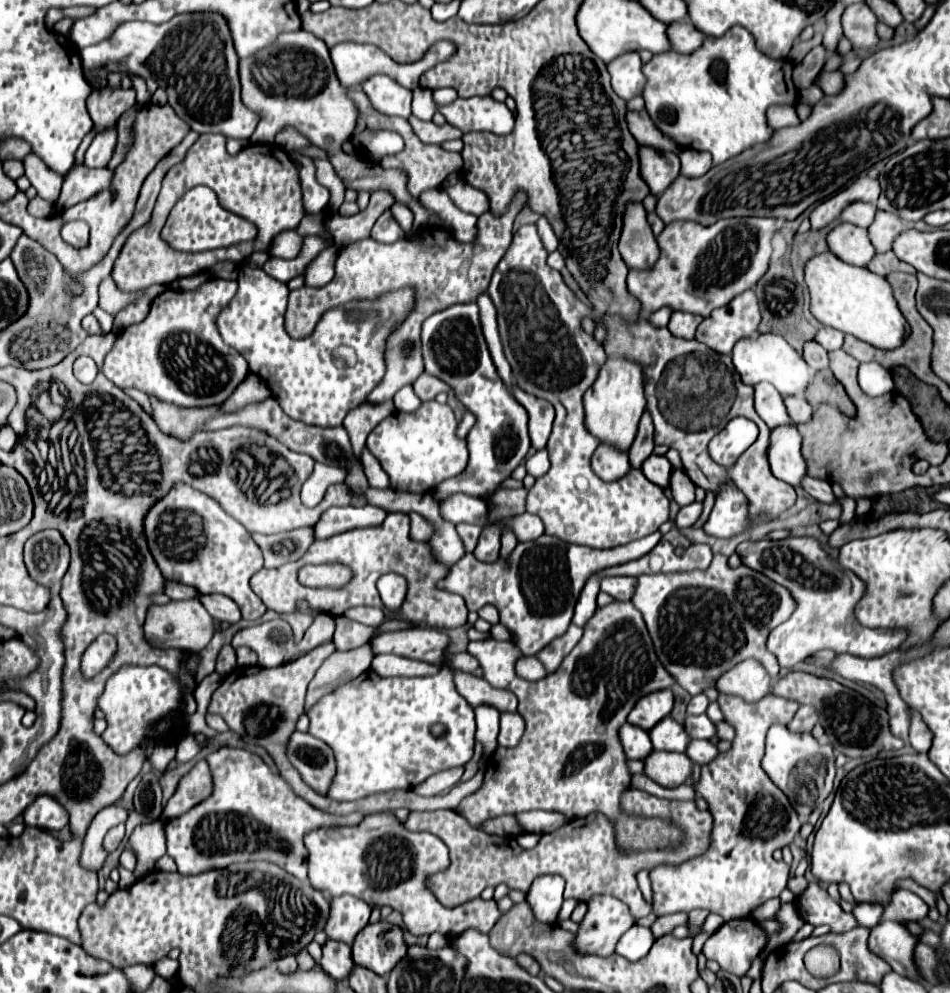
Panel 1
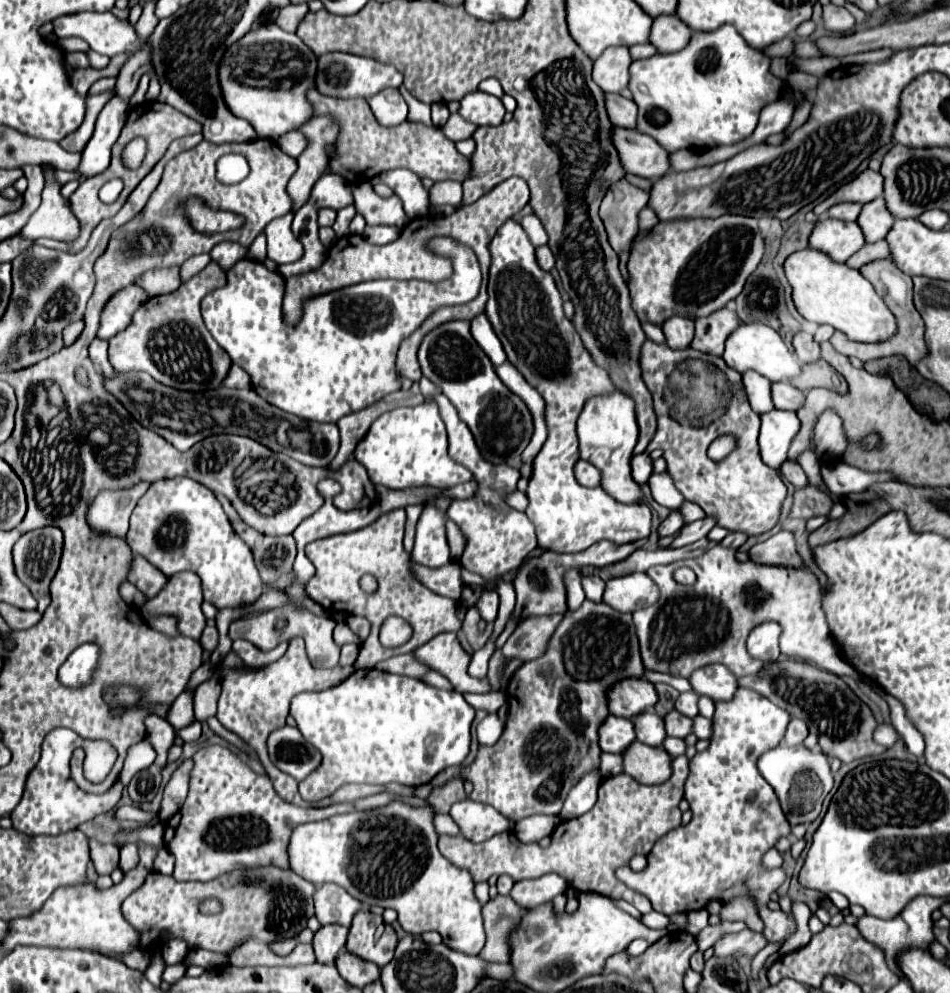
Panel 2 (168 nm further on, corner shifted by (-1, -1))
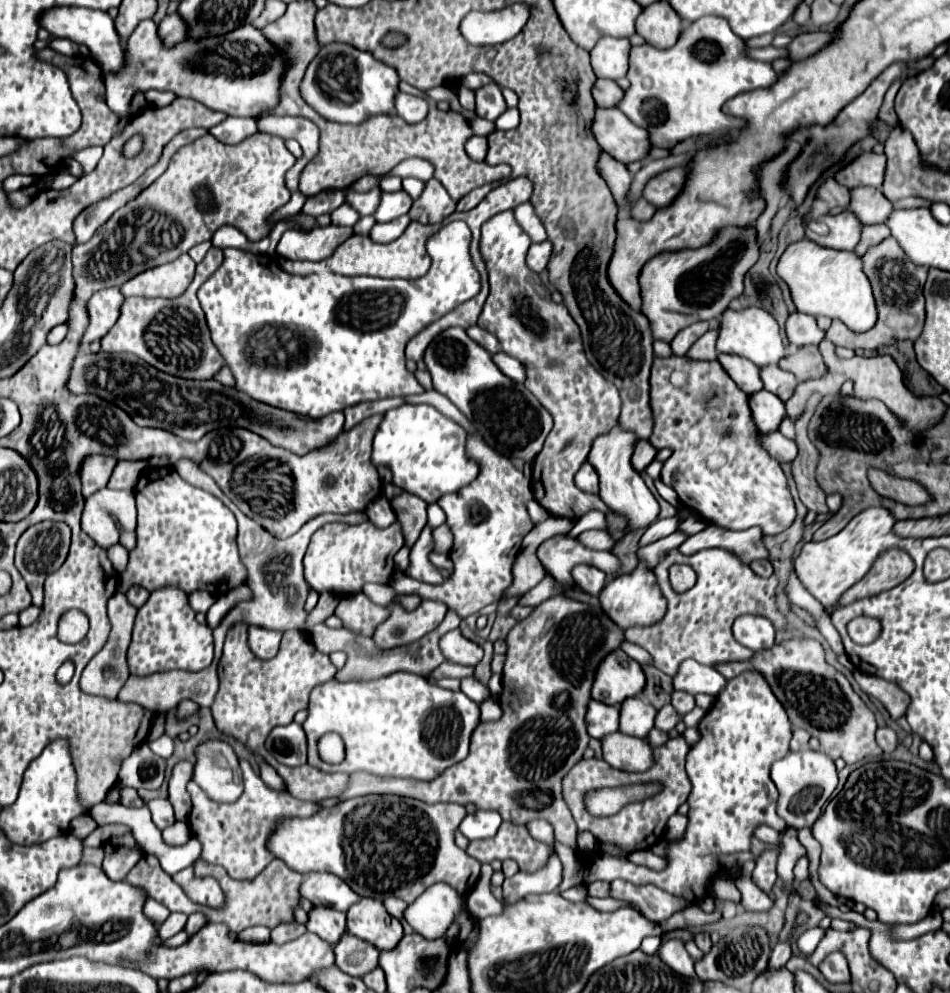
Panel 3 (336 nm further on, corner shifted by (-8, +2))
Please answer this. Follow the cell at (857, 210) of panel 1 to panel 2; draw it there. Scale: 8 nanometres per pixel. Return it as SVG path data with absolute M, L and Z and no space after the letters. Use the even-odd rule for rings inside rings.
M841 202L841 204L835 204L827 210L829 218L847 220L847 222L855 222L859 212L861 212L861 204L855 204L855 202Z

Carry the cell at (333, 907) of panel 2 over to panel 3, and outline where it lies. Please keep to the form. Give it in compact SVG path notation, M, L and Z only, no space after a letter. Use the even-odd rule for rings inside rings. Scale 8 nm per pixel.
M308 873L304 877L300 893L314 905L330 907L342 913L346 913L350 905L360 899L340 877L332 873Z

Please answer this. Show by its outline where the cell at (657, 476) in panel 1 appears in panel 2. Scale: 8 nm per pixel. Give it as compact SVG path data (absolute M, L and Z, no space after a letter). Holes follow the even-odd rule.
M647 452L643 454L635 454L631 458L631 468L633 468L633 478L639 482L639 484L645 484L653 472L653 462L649 458Z

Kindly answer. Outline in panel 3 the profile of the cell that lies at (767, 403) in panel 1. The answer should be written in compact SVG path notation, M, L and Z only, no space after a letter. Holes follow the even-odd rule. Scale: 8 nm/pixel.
M724 353L718 355L718 361L744 393L750 395L764 389L760 379L760 367L756 367L752 361L746 361L738 355L724 355Z

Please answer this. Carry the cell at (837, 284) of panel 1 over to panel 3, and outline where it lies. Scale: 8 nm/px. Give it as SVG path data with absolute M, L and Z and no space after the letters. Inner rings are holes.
M802 239L798 243L792 243L784 251L784 255L778 261L778 275L788 283L792 301L800 313L840 319L854 333L872 329L874 321L878 321L870 281L864 275L862 261L856 253L834 251L828 247L820 247L810 239Z

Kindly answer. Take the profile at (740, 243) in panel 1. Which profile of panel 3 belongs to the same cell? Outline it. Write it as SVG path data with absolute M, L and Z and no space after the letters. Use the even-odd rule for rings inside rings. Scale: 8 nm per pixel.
M754 223L748 227L736 227L728 225L718 229L708 245L702 245L698 249L680 249L680 251L664 251L654 255L640 273L640 297L642 297L642 313L648 317L654 339L672 341L676 333L696 321L710 321L720 317L728 303L734 297L740 297L742 283L746 271L758 261L758 241L756 241L756 229Z

